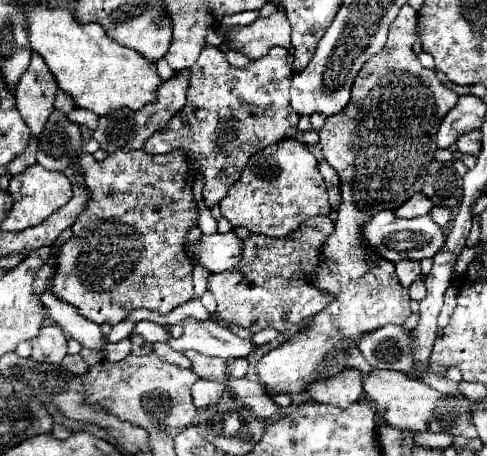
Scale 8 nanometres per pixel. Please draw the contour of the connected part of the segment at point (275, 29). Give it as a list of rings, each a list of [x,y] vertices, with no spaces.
[[[281,10],[267,18],[257,18],[249,26],[233,28],[227,36],[233,48],[251,60],[261,58],[271,46],[283,46],[287,50],[291,48],[291,26],[285,12]]]

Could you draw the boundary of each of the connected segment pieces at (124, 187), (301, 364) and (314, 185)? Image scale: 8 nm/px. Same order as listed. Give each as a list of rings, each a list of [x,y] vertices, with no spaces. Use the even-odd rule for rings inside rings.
[[[143,150],[109,154],[103,162],[97,162],[91,154],[79,156],[85,186],[91,192],[91,200],[71,226],[73,238],[69,238],[59,254],[59,272],[53,282],[53,292],[67,304],[73,304],[81,316],[103,324],[117,324],[129,312],[147,308],[157,314],[169,314],[179,304],[193,298],[193,278],[189,258],[185,254],[185,236],[189,226],[197,222],[197,204],[193,198],[195,172],[191,170],[189,156],[183,150],[171,150],[167,154],[147,154]]]
[[[405,4],[389,28],[385,48],[373,58],[369,58],[361,68],[361,72],[357,74],[351,100],[345,106],[345,110],[341,110],[335,116],[329,116],[325,120],[325,126],[319,130],[321,136],[319,144],[323,148],[325,160],[339,174],[343,198],[337,210],[339,218],[335,222],[335,232],[327,238],[325,248],[321,250],[321,256],[325,256],[325,264],[321,264],[323,270],[317,274],[317,284],[321,284],[321,288],[325,288],[327,292],[333,292],[337,300],[333,300],[333,304],[329,304],[317,316],[313,316],[313,320],[305,330],[301,330],[297,336],[283,342],[275,350],[267,352],[257,362],[259,382],[267,390],[271,390],[267,392],[269,396],[297,394],[317,378],[329,378],[331,374],[345,370],[347,368],[345,348],[349,344],[357,344],[361,334],[373,332],[385,324],[403,324],[411,316],[409,308],[411,298],[407,290],[397,282],[395,266],[381,256],[373,256],[373,252],[365,248],[365,242],[361,240],[361,224],[365,224],[369,216],[375,216],[381,210],[393,210],[411,196],[415,196],[417,192],[421,192],[427,166],[437,150],[437,138],[435,138],[437,128],[443,116],[459,100],[459,96],[437,78],[435,70],[427,70],[419,64],[417,56],[413,54],[413,44],[417,38],[415,28],[417,28],[415,8]]]
[[[287,138],[255,152],[249,158],[241,178],[229,188],[219,206],[221,216],[225,216],[233,228],[243,226],[253,234],[273,238],[287,236],[311,216],[331,212],[327,190],[317,170],[317,158],[295,138]]]

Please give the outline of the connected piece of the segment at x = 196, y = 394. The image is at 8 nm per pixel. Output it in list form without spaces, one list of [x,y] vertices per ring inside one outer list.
[[[197,380],[191,386],[193,404],[197,408],[207,408],[211,404],[219,404],[221,396],[223,396],[223,390],[225,390],[225,386],[221,386],[221,384],[213,384],[213,382],[207,382],[207,380]]]

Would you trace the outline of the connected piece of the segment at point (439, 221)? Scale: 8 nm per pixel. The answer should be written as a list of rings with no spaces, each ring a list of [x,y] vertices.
[[[435,206],[435,208],[431,210],[431,218],[433,218],[433,222],[435,222],[439,228],[443,228],[443,226],[451,220],[451,210],[449,210],[449,208],[441,208],[441,206]]]

